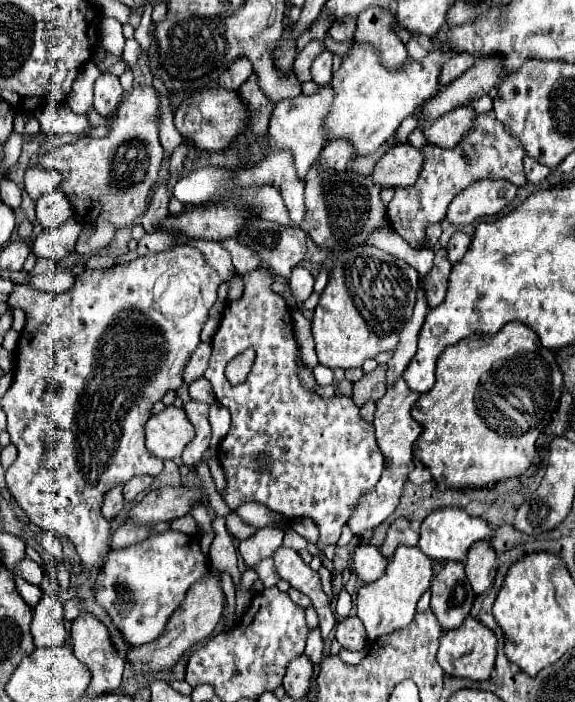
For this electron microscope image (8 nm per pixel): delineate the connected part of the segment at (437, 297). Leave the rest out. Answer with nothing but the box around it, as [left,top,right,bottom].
[428,249,452,307]

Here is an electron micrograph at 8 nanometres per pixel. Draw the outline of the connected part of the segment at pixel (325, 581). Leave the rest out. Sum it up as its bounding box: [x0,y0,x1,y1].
[318,565,334,601]

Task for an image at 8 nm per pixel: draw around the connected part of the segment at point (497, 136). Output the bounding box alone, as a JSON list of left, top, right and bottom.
[388,111,528,249]

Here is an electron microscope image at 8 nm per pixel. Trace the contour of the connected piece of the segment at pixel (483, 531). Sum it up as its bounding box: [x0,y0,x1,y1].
[418,507,494,561]

